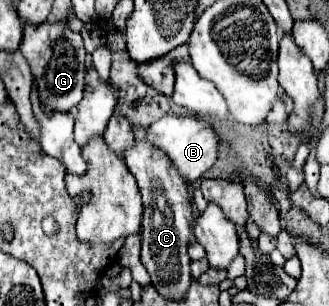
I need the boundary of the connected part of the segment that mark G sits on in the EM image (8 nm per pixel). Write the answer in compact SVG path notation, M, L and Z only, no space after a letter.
M44 22L42 26L24 26L24 38L20 44L20 52L24 54L32 70L32 76L38 88L38 98L46 114L70 112L70 108L74 108L82 100L84 84L86 84L84 82L86 50L84 50L80 32L72 32L60 22L54 22L54 24Z

